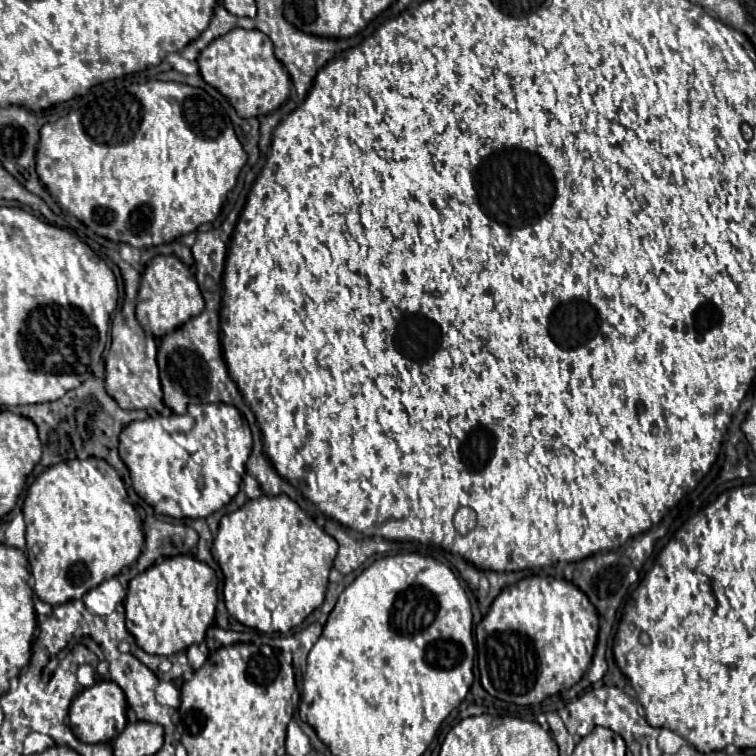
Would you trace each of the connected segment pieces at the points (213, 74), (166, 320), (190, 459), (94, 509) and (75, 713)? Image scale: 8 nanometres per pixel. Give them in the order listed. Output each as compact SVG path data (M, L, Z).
M234 28L212 40L198 56L198 68L206 84L214 86L234 106L240 118L254 118L278 110L290 96L290 74L274 56L272 40L260 30Z
M156 256L142 274L142 284L138 290L136 318L146 332L156 338L166 336L174 328L182 326L192 316L198 316L204 310L204 298L194 276L188 268L174 256Z
M188 404L188 412L178 416L150 416L126 424L118 436L118 454L130 470L134 492L158 514L170 518L206 518L228 504L242 482L244 464L252 450L252 434L244 416L232 404Z
M76 458L48 466L30 484L28 496L22 506L22 514L26 522L28 562L36 582L34 592L42 602L50 602L52 606L82 598L100 582L116 576L122 568L134 564L142 552L144 532L140 528L138 514L128 500L124 482L116 474L116 470L102 458Z
M98 680L94 686L84 688L70 704L68 726L74 732L74 736L82 742L112 742L126 726L126 696L122 688L112 680Z

